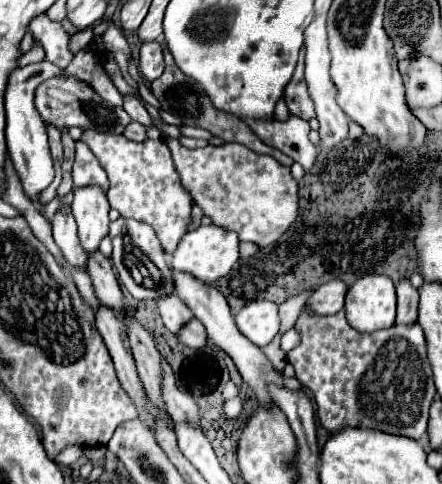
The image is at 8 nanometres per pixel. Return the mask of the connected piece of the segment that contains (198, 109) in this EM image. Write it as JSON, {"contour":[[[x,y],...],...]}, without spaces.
{"contour":[[[165,48],[165,64],[167,64],[167,66],[165,66],[163,76],[159,76],[157,80],[151,82],[151,92],[153,92],[155,98],[161,102],[161,108],[163,108],[165,112],[169,112],[169,114],[181,118],[183,124],[187,124],[187,126],[205,128],[205,130],[209,130],[213,136],[223,138],[225,142],[239,142],[239,144],[247,146],[249,150],[253,150],[253,152],[257,152],[257,154],[269,154],[269,156],[273,156],[277,162],[281,162],[281,164],[285,164],[285,166],[291,166],[291,164],[293,164],[293,160],[291,160],[289,156],[285,156],[283,152],[279,152],[277,148],[269,148],[267,144],[263,144],[263,142],[259,140],[259,136],[255,136],[255,134],[251,132],[251,128],[249,128],[241,118],[235,118],[235,116],[231,116],[231,114],[227,114],[227,112],[219,112],[219,110],[211,104],[209,96],[203,92],[203,88],[199,88],[199,84],[195,84],[195,80],[189,80],[189,76],[183,76],[183,72],[179,72],[179,68],[177,68],[177,64],[173,62],[173,56],[171,56],[171,52],[169,52],[167,48]]]}

